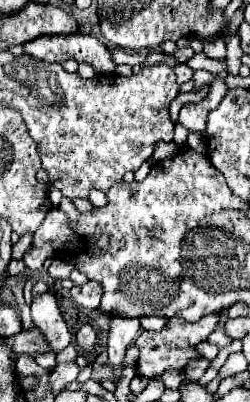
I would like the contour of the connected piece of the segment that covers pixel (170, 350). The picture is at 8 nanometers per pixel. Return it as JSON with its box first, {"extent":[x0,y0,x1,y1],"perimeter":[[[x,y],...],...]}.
{"extent":[135,313,219,377],"perimeter":[[[217,313],[205,315],[197,323],[187,323],[187,321],[181,321],[177,317],[171,317],[163,331],[159,331],[159,333],[143,331],[135,341],[135,345],[141,351],[139,361],[137,361],[137,373],[145,375],[145,377],[155,377],[155,375],[161,375],[165,369],[183,369],[189,359],[199,357],[197,351],[193,349],[193,345],[197,345],[209,337],[209,333],[215,329],[217,319],[219,319]]]}

